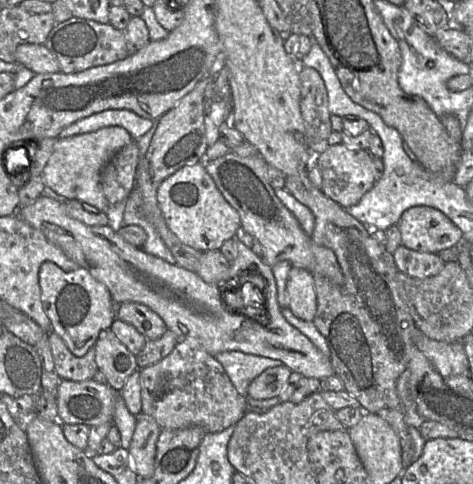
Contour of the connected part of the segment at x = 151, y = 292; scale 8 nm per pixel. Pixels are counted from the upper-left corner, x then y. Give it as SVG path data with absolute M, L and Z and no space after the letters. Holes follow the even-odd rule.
M44 195L33 204L20 207L16 214L40 230L70 260L103 283L115 304L130 301L147 306L161 317L167 328L179 339L195 339L211 356L215 357L225 351L241 351L280 360L292 372L300 373L306 378L323 380L335 374L330 357L324 355L283 316L272 267L237 236L233 238L237 256L231 261L230 280L212 285L193 271L170 264L146 253L142 248L132 246L108 225L89 226L71 218L62 203ZM246 282L262 288L264 304L259 304L257 310L251 312L228 307L225 303L225 292L222 292L223 287L238 284L238 289L241 289Z

